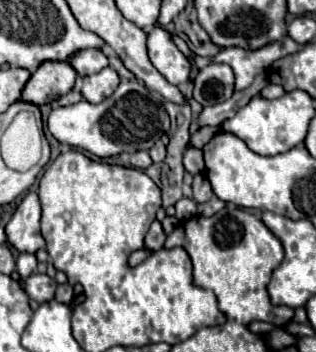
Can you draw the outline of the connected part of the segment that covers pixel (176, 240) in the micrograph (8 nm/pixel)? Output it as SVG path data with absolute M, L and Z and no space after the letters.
M227 203L213 217L193 217L167 235L165 249L183 247L193 261L193 281L197 287L211 289L217 297L219 311L229 321L243 325L251 321L267 321L275 327L285 327L293 319L293 309L275 307L267 295L271 273L283 261L281 241L265 227L261 219L249 211Z

